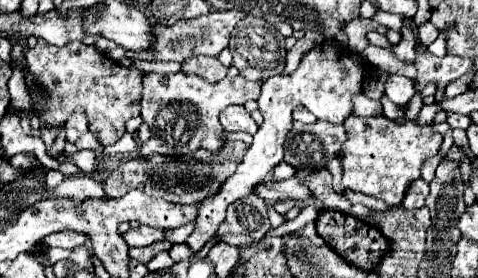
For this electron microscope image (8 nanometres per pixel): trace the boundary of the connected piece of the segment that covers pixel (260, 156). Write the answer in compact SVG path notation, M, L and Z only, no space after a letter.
M326 41L326 43L310 49L302 57L302 61L294 73L276 75L276 77L266 79L262 83L262 95L258 99L264 123L256 131L254 141L252 141L250 149L246 151L242 163L238 165L236 173L222 183L220 193L214 199L202 201L200 213L196 217L196 229L186 239L186 245L192 251L200 251L204 247L204 243L216 235L218 225L224 221L226 207L230 203L234 203L236 199L252 193L252 189L258 183L262 183L266 177L270 177L272 167L282 161L282 155L284 155L282 143L284 143L286 133L290 131L290 115L298 105L308 107L310 113L316 115L316 119L322 119L322 121L328 121L334 125L342 125L346 115L352 115L352 109L354 109L352 97L364 91L364 83L368 79L368 73L370 73L370 67L366 61L360 61L360 59L354 61L350 55L346 55L346 51L334 47Z

